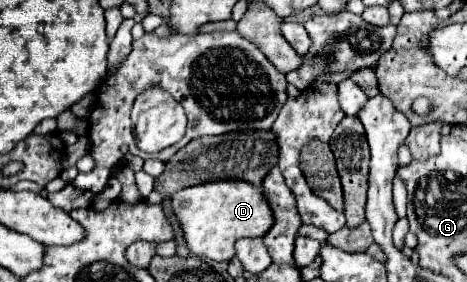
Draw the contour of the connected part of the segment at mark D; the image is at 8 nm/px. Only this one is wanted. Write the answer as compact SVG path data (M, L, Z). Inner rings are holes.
M212 181L182 189L172 197L172 211L182 227L190 253L212 261L230 261L234 257L236 239L262 237L274 221L268 203L262 197L262 187L244 181Z

